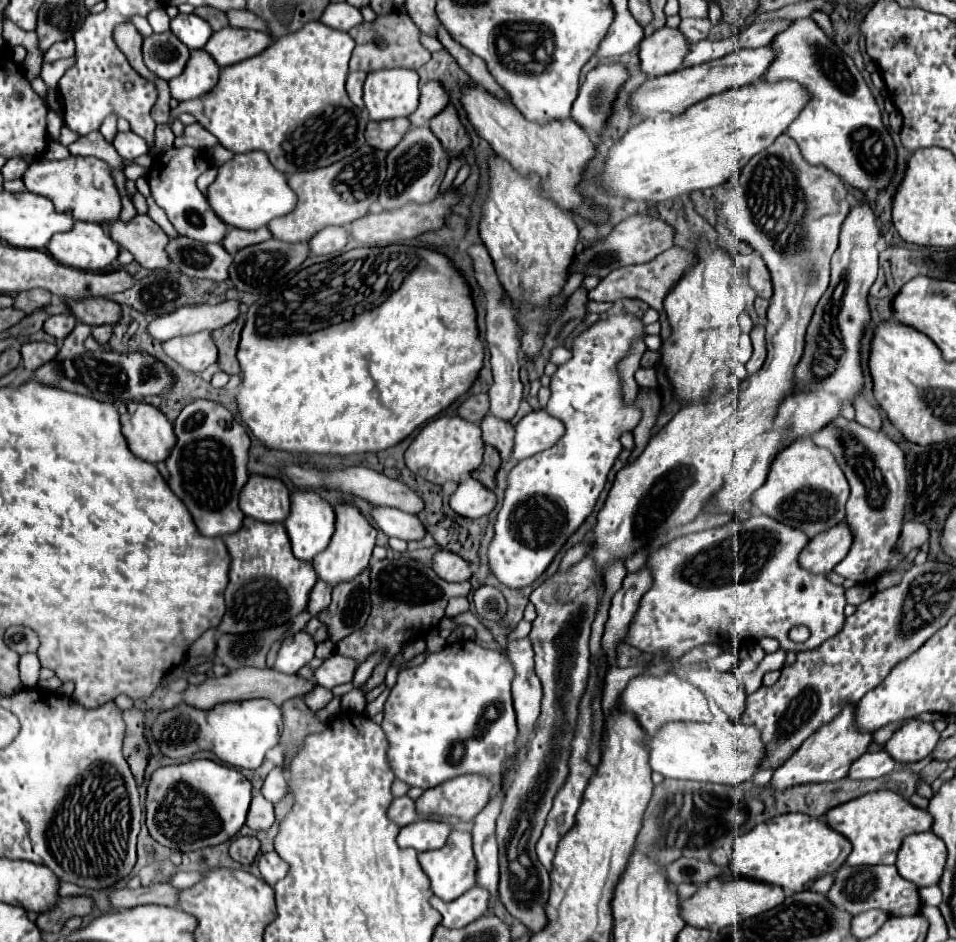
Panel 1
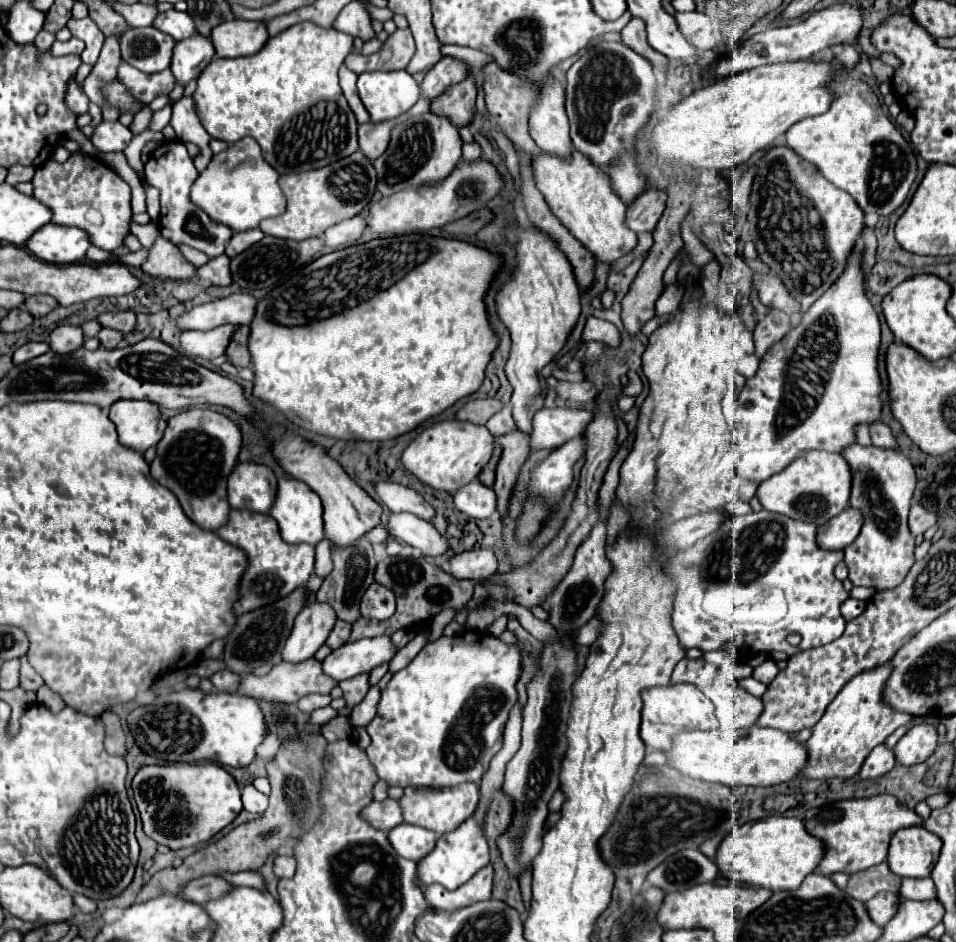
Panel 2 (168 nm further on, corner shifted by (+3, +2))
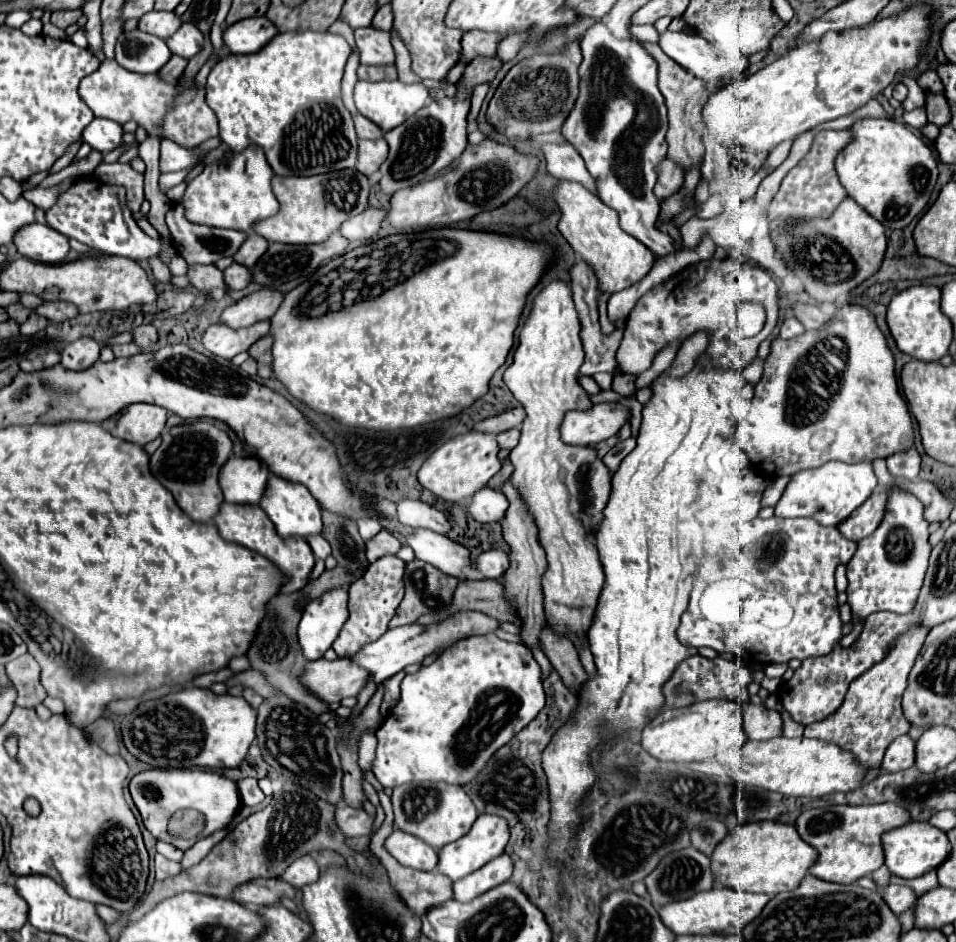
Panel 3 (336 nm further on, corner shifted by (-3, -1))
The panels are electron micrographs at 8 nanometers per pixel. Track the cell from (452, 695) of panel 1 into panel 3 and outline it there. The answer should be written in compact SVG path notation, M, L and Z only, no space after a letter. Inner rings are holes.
M497 635L467 637L445 649L431 665L423 665L417 673L405 675L401 681L401 697L377 729L377 755L371 771L383 787L399 787L413 781L443 781L451 785L467 785L489 763L493 753L509 743L545 705L541 687L541 667L525 645L509 643Z

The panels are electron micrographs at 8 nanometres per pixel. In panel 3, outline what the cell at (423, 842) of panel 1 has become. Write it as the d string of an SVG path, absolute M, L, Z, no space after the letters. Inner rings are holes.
M395 829L387 841L385 849L405 867L419 869L419 871L433 871L437 865L437 851L421 841L415 835L409 835L401 829Z

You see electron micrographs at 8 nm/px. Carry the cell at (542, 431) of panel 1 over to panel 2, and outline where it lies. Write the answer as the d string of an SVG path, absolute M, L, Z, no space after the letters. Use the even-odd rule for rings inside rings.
M543 408L533 418L531 448L559 448L563 442L583 434L591 422L591 410L581 408Z

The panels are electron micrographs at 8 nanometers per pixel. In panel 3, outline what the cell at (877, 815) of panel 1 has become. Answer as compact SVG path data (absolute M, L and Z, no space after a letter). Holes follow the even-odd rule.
M879 803L879 805L859 805L859 807L849 807L849 805L831 805L831 807L815 807L807 809L799 815L797 819L797 831L799 835L813 845L819 851L817 863L809 869L811 875L821 877L823 881L833 881L833 883L855 883L859 877L867 877L873 871L877 871L883 865L883 843L881 837L883 833L901 827L911 821L911 815L907 809L901 809L897 803Z

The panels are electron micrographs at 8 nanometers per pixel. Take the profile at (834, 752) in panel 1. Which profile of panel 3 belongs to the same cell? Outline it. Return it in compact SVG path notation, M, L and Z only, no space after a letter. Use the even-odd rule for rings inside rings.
M911 629L909 633L905 633L905 637L895 643L891 653L887 653L881 663L873 665L863 675L851 681L841 707L833 715L829 715L821 723L811 723L805 727L805 737L817 737L827 743L835 743L843 751L853 753L859 765L869 767L869 773L877 775L887 745L893 739L905 735L911 727L901 709L901 695L907 687L907 675L927 633L927 629Z

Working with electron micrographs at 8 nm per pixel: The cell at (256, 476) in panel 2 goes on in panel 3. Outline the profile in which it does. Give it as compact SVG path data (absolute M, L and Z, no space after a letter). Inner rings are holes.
M231 457L221 471L221 489L227 503L259 505L269 479L269 467L255 457Z

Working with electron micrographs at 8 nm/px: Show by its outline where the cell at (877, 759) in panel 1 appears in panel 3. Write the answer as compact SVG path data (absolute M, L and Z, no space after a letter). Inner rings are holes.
M901 735L887 747L881 771L897 773L909 769L913 763L915 763L915 741L909 739L909 735Z

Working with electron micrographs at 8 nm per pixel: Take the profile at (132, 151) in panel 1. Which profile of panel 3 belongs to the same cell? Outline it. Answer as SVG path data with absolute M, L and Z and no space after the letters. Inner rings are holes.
M93 119L85 127L83 141L101 153L109 153L123 143L123 127L109 119Z

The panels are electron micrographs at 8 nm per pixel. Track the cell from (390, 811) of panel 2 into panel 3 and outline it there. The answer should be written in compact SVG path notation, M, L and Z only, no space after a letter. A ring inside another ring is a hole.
M349 805L337 809L337 825L341 825L345 837L367 837L373 831L373 823L375 819L371 819L365 809L353 809Z

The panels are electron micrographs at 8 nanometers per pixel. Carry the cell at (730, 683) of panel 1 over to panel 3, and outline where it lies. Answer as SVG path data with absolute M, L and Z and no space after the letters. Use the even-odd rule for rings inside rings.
M747 701L741 705L743 711L743 723L745 723L745 733L749 739L771 739L781 735L781 715L773 709L767 709L765 703L751 703Z

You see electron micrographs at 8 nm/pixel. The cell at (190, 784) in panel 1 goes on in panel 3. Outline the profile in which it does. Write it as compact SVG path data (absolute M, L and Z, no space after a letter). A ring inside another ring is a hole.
M149 769L149 771L141 771L131 779L129 791L131 791L131 797L133 797L139 813L141 813L141 819L143 819L143 825L147 827L147 831L155 839L171 843L183 851L187 851L191 845L195 845L195 841L209 837L215 831L225 829L241 807L237 783L215 773L215 771L203 771L203 769ZM179 809L197 809L199 813L205 815L205 829L197 839L179 839L179 837L171 837L167 833L167 821Z

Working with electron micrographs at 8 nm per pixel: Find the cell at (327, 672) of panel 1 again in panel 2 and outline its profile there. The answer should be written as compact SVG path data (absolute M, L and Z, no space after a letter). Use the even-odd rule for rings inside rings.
M391 636L363 638L357 642L347 642L339 650L333 650L323 660L323 672L337 682L353 678L357 674L369 674L375 666L391 662L397 648Z

